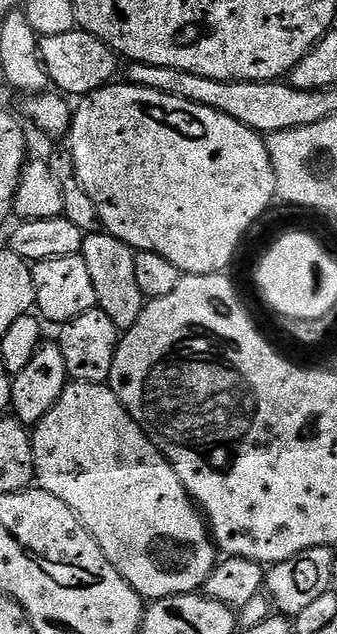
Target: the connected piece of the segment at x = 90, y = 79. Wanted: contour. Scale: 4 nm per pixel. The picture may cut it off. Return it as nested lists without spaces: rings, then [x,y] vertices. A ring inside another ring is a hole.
[[[81,27],[69,29],[64,35],[39,36],[38,54],[51,86],[74,99],[81,99],[92,91],[103,89],[117,78],[114,77],[117,73],[118,76],[120,73],[119,54],[115,53],[109,45],[105,45],[99,37],[87,33]]]

